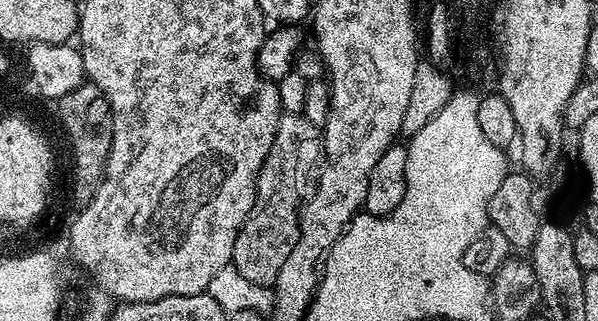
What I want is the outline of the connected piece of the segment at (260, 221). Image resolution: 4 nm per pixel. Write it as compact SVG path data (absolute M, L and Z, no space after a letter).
M281 113L278 132L274 136L274 144L270 144L270 152L266 152L266 160L256 177L256 199L234 240L232 267L256 286L265 288L275 283L282 264L286 264L286 256L294 252L294 244L300 235L300 212L308 201L313 189L318 167L322 162L322 130L310 124L301 114Z

